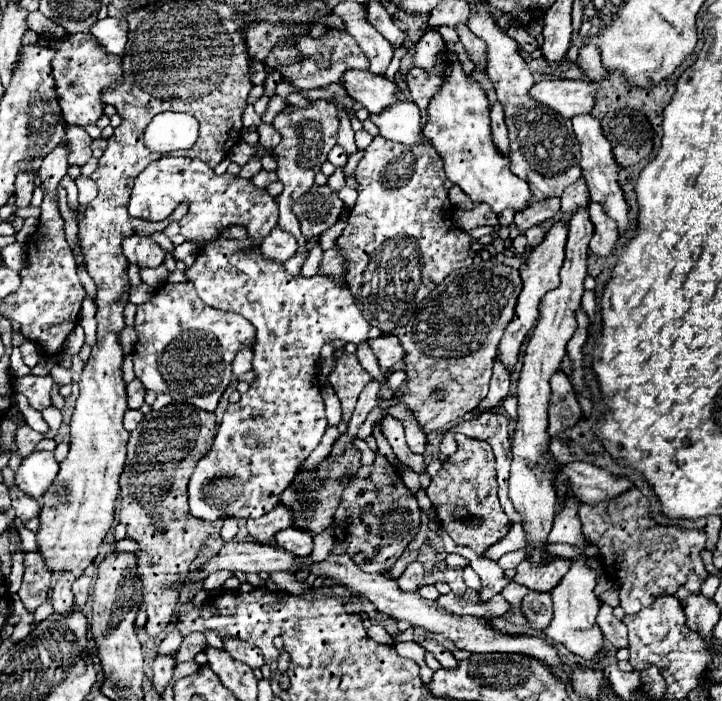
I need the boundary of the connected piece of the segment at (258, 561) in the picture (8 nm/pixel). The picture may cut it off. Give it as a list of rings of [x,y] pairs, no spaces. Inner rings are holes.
[[[230,540],[230,542],[226,542],[222,546],[222,550],[214,558],[206,560],[198,568],[200,574],[194,578],[194,582],[204,580],[208,574],[212,574],[216,570],[230,570],[230,572],[260,572],[260,570],[276,572],[276,570],[292,570],[292,572],[296,572],[296,568],[292,568],[294,560],[296,560],[296,556],[288,556],[288,554],[280,552],[280,548],[276,548],[272,544],[258,544],[258,542],[238,542],[236,544],[234,540]]]

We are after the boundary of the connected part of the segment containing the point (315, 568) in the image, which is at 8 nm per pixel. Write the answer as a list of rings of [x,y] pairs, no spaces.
[[[328,556],[324,562],[312,564],[306,562],[306,558],[302,558],[304,566],[310,566],[310,572],[316,576],[328,576],[330,580],[356,590],[360,594],[364,594],[380,612],[396,618],[396,620],[406,620],[412,626],[420,626],[428,632],[436,632],[442,634],[444,638],[448,638],[450,642],[454,642],[456,648],[460,650],[468,650],[468,652],[500,652],[500,654],[524,654],[530,658],[536,658],[538,662],[542,662],[548,668],[558,668],[562,670],[566,666],[566,662],[558,656],[556,648],[538,636],[524,636],[524,634],[504,634],[494,630],[488,620],[484,618],[476,618],[476,616],[456,616],[444,608],[440,608],[436,602],[432,600],[424,600],[418,592],[400,592],[400,588],[396,588],[394,580],[388,580],[382,574],[366,574],[360,572],[360,568],[356,568],[356,564],[352,564],[352,560],[348,556]]]

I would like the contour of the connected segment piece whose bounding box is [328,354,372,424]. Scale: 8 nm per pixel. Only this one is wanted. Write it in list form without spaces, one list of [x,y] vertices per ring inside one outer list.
[[[354,354],[340,356],[336,360],[336,368],[332,370],[332,376],[328,376],[328,382],[332,384],[336,396],[342,402],[342,422],[346,422],[346,424],[350,422],[358,396],[370,380],[372,380],[372,376],[360,366],[360,362]]]

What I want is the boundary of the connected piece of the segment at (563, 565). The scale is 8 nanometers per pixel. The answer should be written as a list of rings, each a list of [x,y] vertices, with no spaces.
[[[550,558],[548,562],[536,568],[532,568],[528,560],[522,560],[520,566],[516,568],[514,582],[534,592],[552,592],[552,588],[556,588],[556,584],[562,580],[568,568],[570,568],[570,562],[564,558]]]

